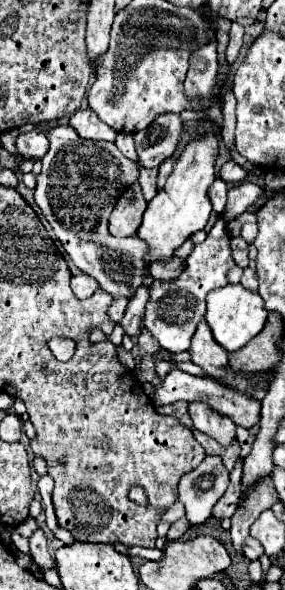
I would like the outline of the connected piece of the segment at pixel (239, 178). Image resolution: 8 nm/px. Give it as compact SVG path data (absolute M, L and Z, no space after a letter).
M229 160L229 162L223 164L223 168L219 170L219 176L221 176L227 184L239 184L239 182L243 182L243 180L249 176L249 172L247 172L241 164L237 164L235 160Z

